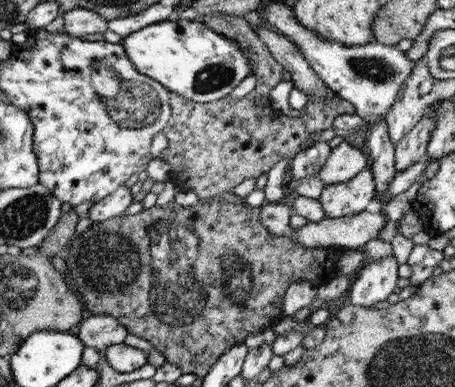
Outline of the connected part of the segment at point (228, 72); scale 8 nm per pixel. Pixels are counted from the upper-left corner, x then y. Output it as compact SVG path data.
M202 21L157 22L122 37L120 45L125 47L140 73L160 82L170 92L197 103L224 98L252 71L248 53L230 37L216 33Z

